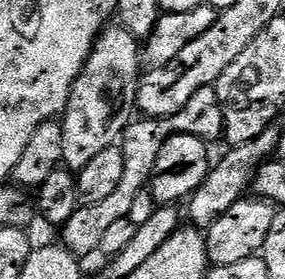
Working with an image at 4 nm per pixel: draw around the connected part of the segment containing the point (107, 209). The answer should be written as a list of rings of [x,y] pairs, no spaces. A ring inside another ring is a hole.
[[[202,87],[202,91],[198,91],[198,95],[194,95],[194,99],[190,99],[190,103],[186,103],[186,107],[182,107],[182,111],[174,115],[136,119],[126,127],[123,138],[119,142],[122,155],[126,155],[126,172],[122,175],[122,183],[103,203],[77,207],[74,215],[70,215],[68,222],[62,226],[64,248],[77,255],[92,252],[95,254],[99,250],[106,230],[116,220],[128,217],[136,196],[142,190],[149,188],[154,163],[158,163],[158,151],[162,151],[162,143],[166,143],[166,139],[170,139],[170,135],[175,133],[193,133],[195,137],[201,137],[203,141],[209,143],[215,143],[216,140],[219,142],[223,138],[224,116],[215,88]]]

